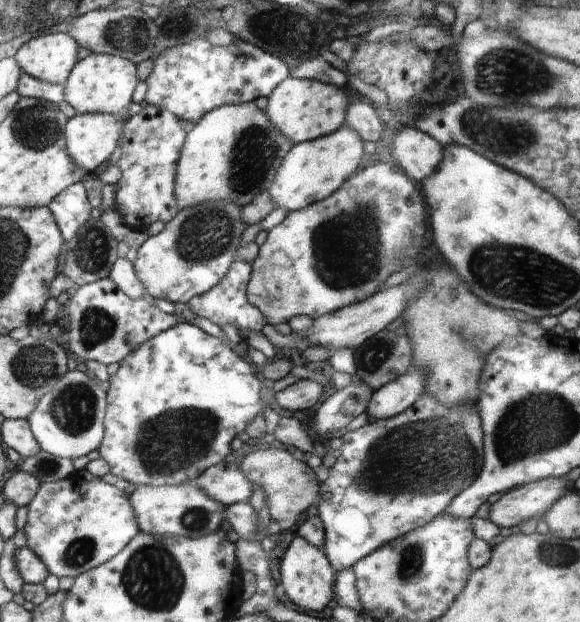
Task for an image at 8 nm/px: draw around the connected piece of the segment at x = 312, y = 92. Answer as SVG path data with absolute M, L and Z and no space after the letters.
M292 75L267 98L265 113L295 145L306 141L316 141L320 137L328 137L346 124L348 95L334 85L296 78Z

